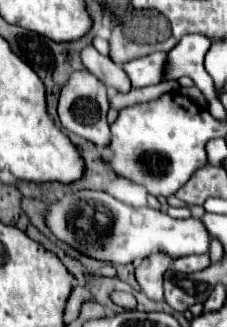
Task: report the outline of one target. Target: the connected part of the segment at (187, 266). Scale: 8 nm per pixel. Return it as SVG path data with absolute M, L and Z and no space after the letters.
M201 254L201 256L185 256L185 258L175 260L175 270L177 270L177 272L191 274L191 272L201 272L201 270L205 270L209 264L211 264L209 254Z

